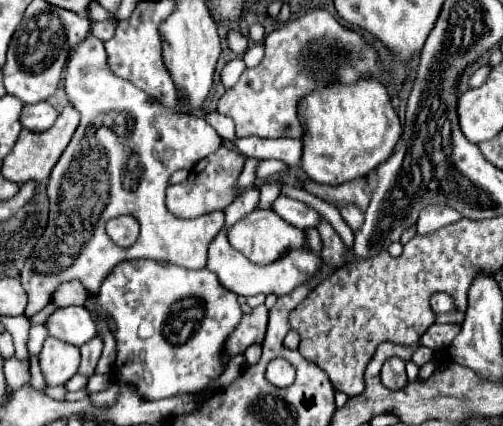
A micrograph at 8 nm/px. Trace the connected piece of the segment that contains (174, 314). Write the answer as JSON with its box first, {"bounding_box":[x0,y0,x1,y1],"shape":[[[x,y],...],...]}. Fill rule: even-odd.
{"bounding_box":[85,259,243,407],"shape":[[[133,259],[133,261],[121,261],[113,267],[113,271],[105,277],[103,285],[101,285],[101,291],[97,297],[89,297],[85,307],[97,311],[101,315],[103,321],[107,321],[107,317],[113,317],[115,319],[115,339],[117,339],[117,361],[115,361],[115,385],[107,391],[102,391],[91,395],[93,403],[97,407],[103,407],[103,405],[111,405],[111,401],[115,401],[115,393],[119,389],[119,385],[123,381],[131,381],[131,385],[135,385],[139,389],[139,393],[143,393],[143,397],[147,399],[163,399],[163,397],[171,397],[171,395],[177,395],[181,391],[185,393],[201,393],[213,379],[217,379],[225,367],[225,361],[221,359],[221,349],[223,349],[223,341],[227,341],[227,337],[231,335],[231,329],[235,329],[235,325],[239,323],[239,317],[243,315],[239,303],[237,303],[237,295],[227,291],[223,285],[219,285],[219,279],[209,271],[209,269],[199,269],[199,271],[189,271],[189,269],[183,269],[179,265],[173,265],[173,263],[159,263],[155,259]]]}

